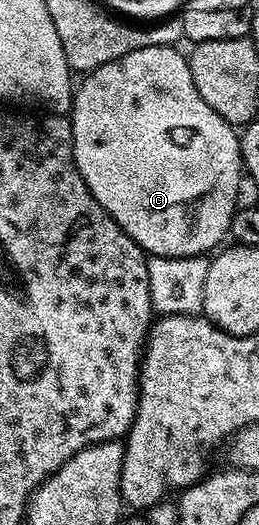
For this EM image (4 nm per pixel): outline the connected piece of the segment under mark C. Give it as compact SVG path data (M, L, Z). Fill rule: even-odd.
M175 46L134 49L126 57L87 72L81 83L79 80L70 112L74 161L94 201L149 256L207 256L225 242L224 235L226 239L238 206L236 198L242 180L240 137L233 124L218 117L202 101L185 52L176 50L180 49Z

